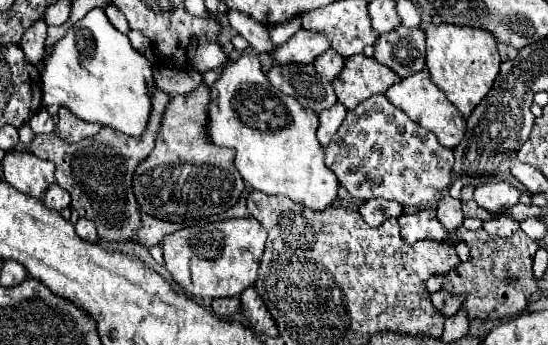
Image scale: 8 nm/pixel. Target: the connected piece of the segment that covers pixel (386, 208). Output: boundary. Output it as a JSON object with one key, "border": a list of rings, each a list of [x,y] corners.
{"border":[[[369,199],[359,207],[359,213],[369,227],[377,229],[377,227],[383,225],[385,219],[401,217],[403,215],[403,205],[399,205],[395,201],[385,201],[385,199]]]}

